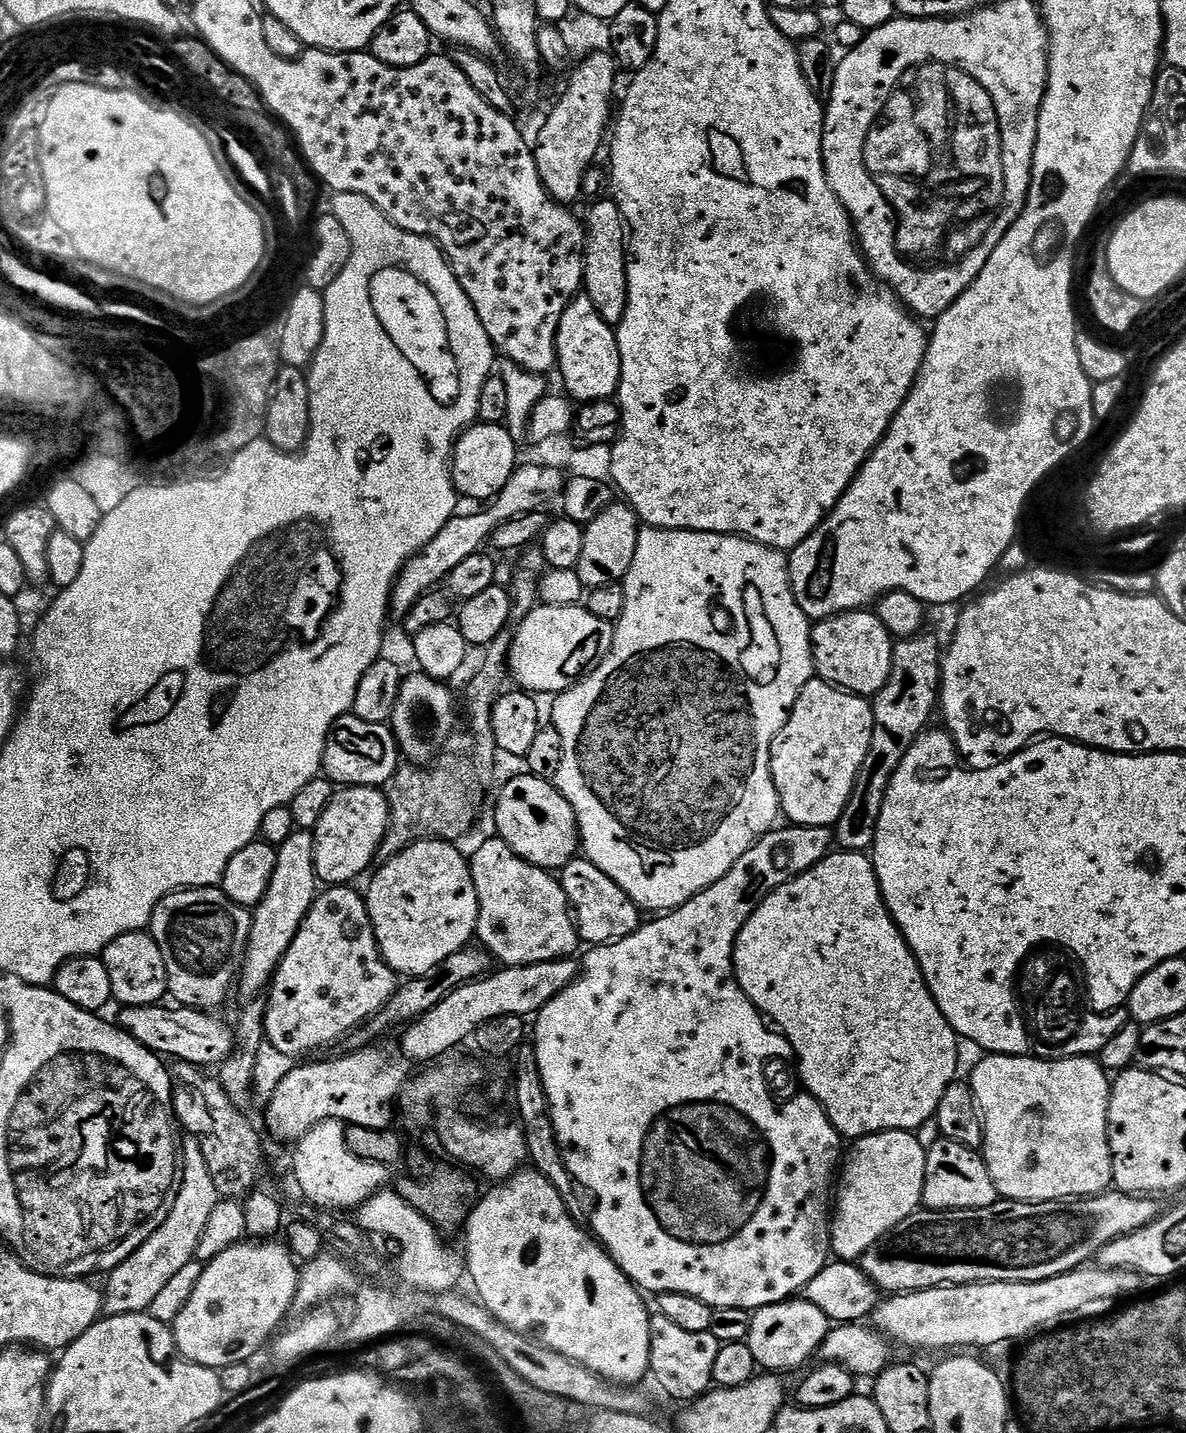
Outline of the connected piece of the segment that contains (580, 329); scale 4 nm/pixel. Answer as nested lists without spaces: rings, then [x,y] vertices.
[[[580,294],[573,299],[560,319],[560,332],[556,336],[556,368],[564,379],[563,391],[573,401],[581,405],[590,405],[596,401],[611,401],[620,390],[620,355],[616,341],[616,328],[605,317],[594,310],[594,302],[586,294]]]

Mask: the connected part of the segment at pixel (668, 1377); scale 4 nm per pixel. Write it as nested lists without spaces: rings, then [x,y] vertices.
[[[656,1314],[650,1326],[650,1372],[668,1396],[680,1402],[691,1402],[713,1387],[714,1361],[718,1358],[721,1343],[712,1332],[682,1330],[670,1318]]]

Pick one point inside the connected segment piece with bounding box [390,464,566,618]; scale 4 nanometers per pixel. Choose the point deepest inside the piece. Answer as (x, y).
(531, 487)

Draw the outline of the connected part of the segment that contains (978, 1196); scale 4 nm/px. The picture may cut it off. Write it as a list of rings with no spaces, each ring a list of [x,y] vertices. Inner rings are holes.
[[[941,1138],[927,1154],[922,1201],[925,1209],[934,1212],[953,1212],[963,1208],[988,1208],[996,1203],[998,1193],[979,1151]]]

